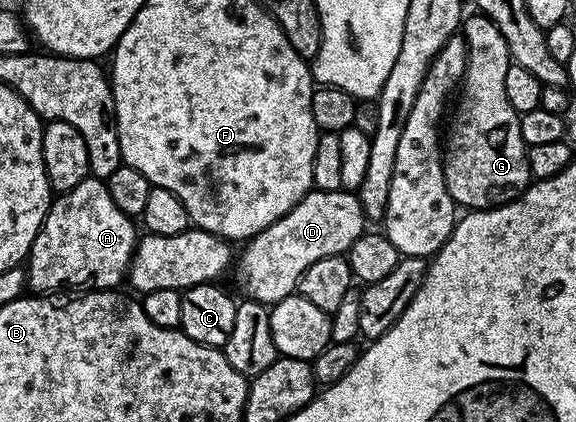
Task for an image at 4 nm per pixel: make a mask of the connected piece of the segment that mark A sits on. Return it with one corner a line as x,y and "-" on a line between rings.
88,176
72,191
59,193
50,202
44,223
25,262
26,284
35,294
50,295
53,289
114,291
128,277
130,260
138,243
135,222
108,195
101,177

